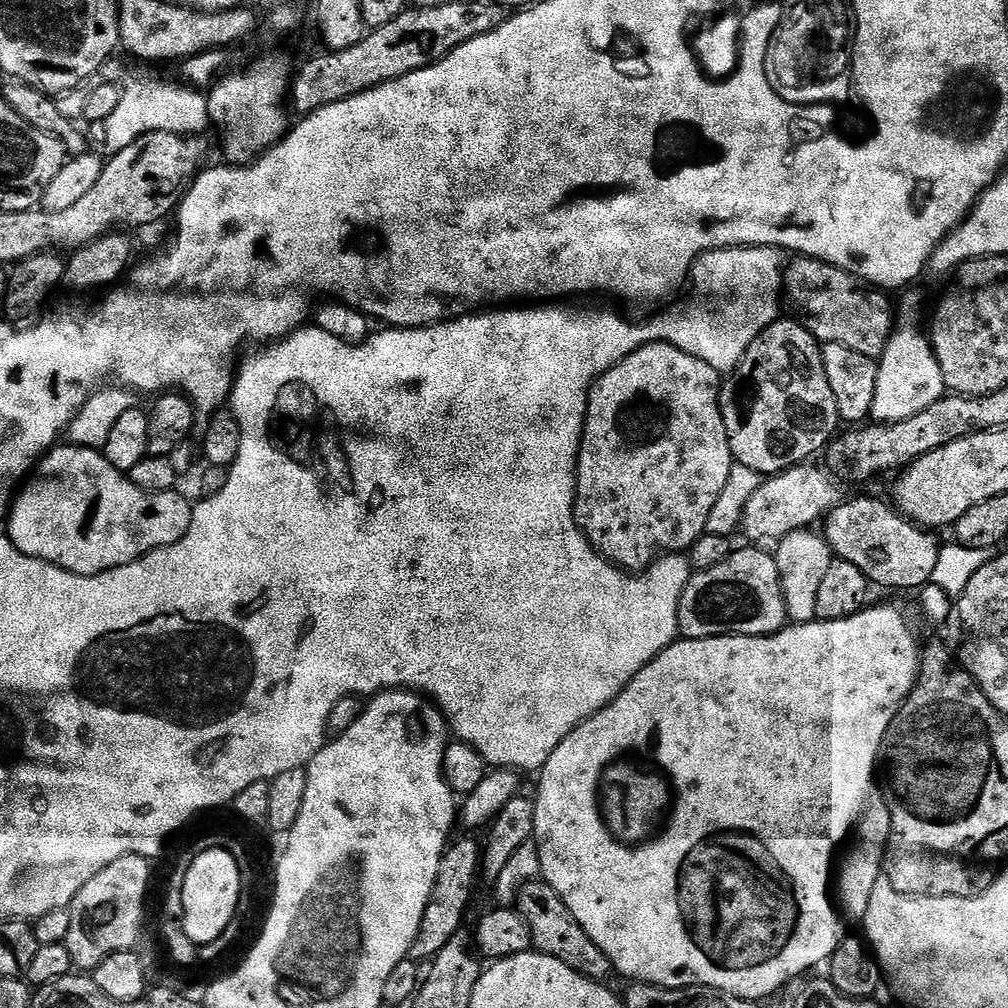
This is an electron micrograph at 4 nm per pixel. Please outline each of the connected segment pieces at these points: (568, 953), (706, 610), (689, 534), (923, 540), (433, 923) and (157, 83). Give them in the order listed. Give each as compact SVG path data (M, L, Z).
M543 879L530 880L521 886L520 891L516 893L514 908L530 926L532 948L535 951L541 952L543 956L558 958L558 962L570 966L570 970L582 974L588 980L604 982L607 981L608 975L613 975L614 969L610 958L606 958L606 954L602 954L602 950L594 946L590 934L586 934L586 930L578 926L566 902L562 902L558 893L549 884L544 883Z
M737 547L721 562L705 572L696 572L680 599L680 636L690 640L705 640L715 636L772 636L789 623L786 602L782 594L782 578L778 574L775 555L763 552L763 547Z
M643 344L634 354L618 362L610 371L605 372L588 392L588 417L584 423L584 437L580 443L580 457L576 463L576 525L588 537L592 547L601 552L607 560L624 569L625 572L639 574L662 556L684 554L692 544L707 530L707 519L714 509L715 502L722 495L734 457L726 434L726 422L720 409L720 390L722 376L702 358L694 358L669 344Z
M860 496L857 500L845 499L824 517L822 535L831 546L835 559L858 566L858 570L862 570L862 574L866 574L873 585L923 589L932 582L941 541L936 541L935 531L921 528L891 503L888 504L872 496Z
M460 840L449 843L444 857L438 866L438 878L434 882L432 898L426 906L426 914L422 914L422 926L418 926L418 934L412 943L411 959L416 962L428 962L437 956L450 942L450 938L461 931L464 915L468 912L468 903L472 900L472 887L476 884L476 876L481 875L480 861L482 848L472 840Z
M136 80L133 84L125 83L114 114L110 114L110 118L102 121L107 151L120 152L125 144L137 140L142 135L140 120L157 120L154 128L158 132L204 136L212 124L207 95L201 89L191 87L187 83L179 83L171 84L168 80Z

